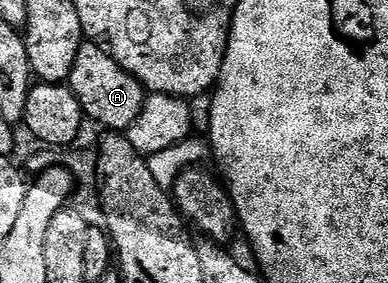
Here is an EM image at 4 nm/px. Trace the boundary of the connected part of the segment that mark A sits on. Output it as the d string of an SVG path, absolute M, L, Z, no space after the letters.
M94 42L83 43L76 56L68 87L76 94L87 121L95 120L114 134L127 131L140 118L148 93L132 74L128 74L105 47Z

